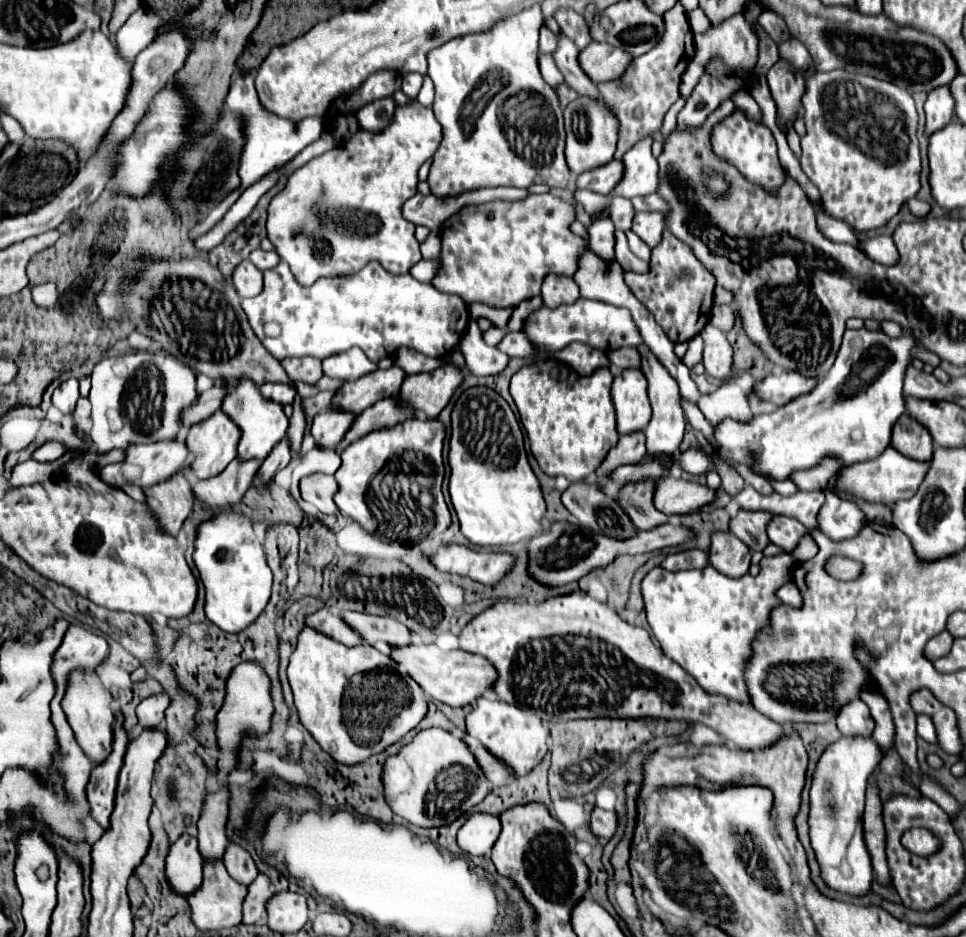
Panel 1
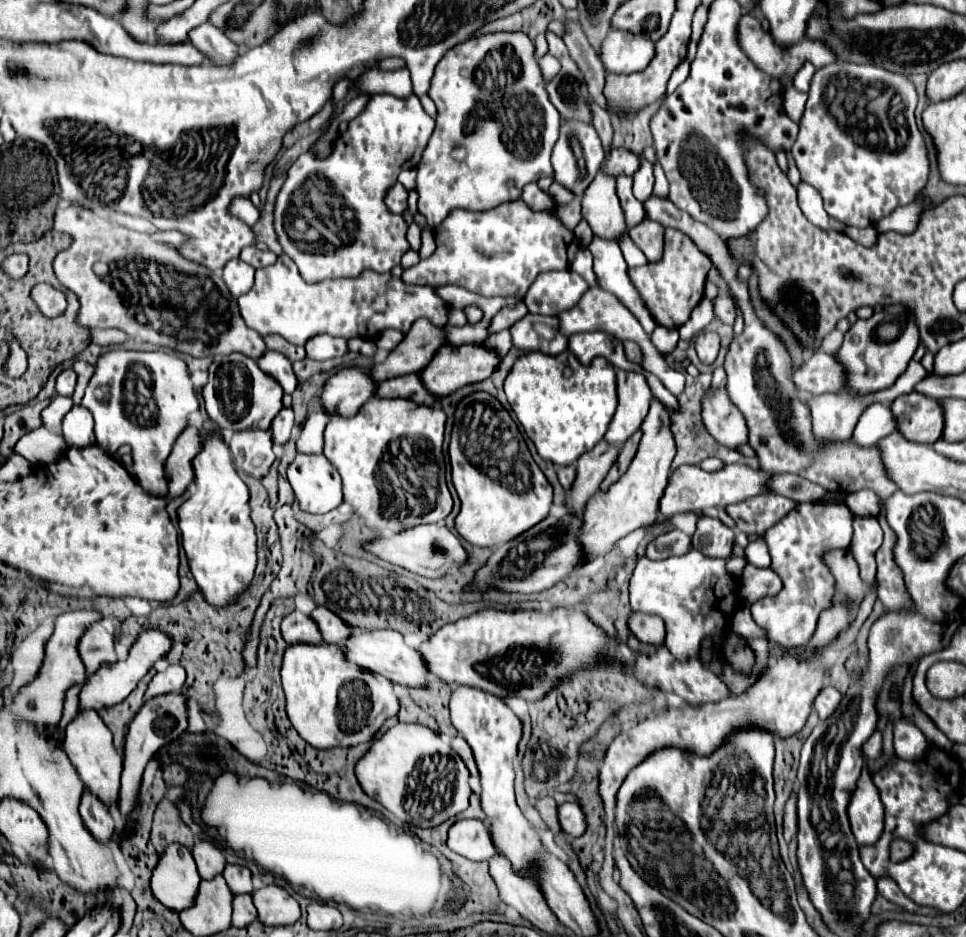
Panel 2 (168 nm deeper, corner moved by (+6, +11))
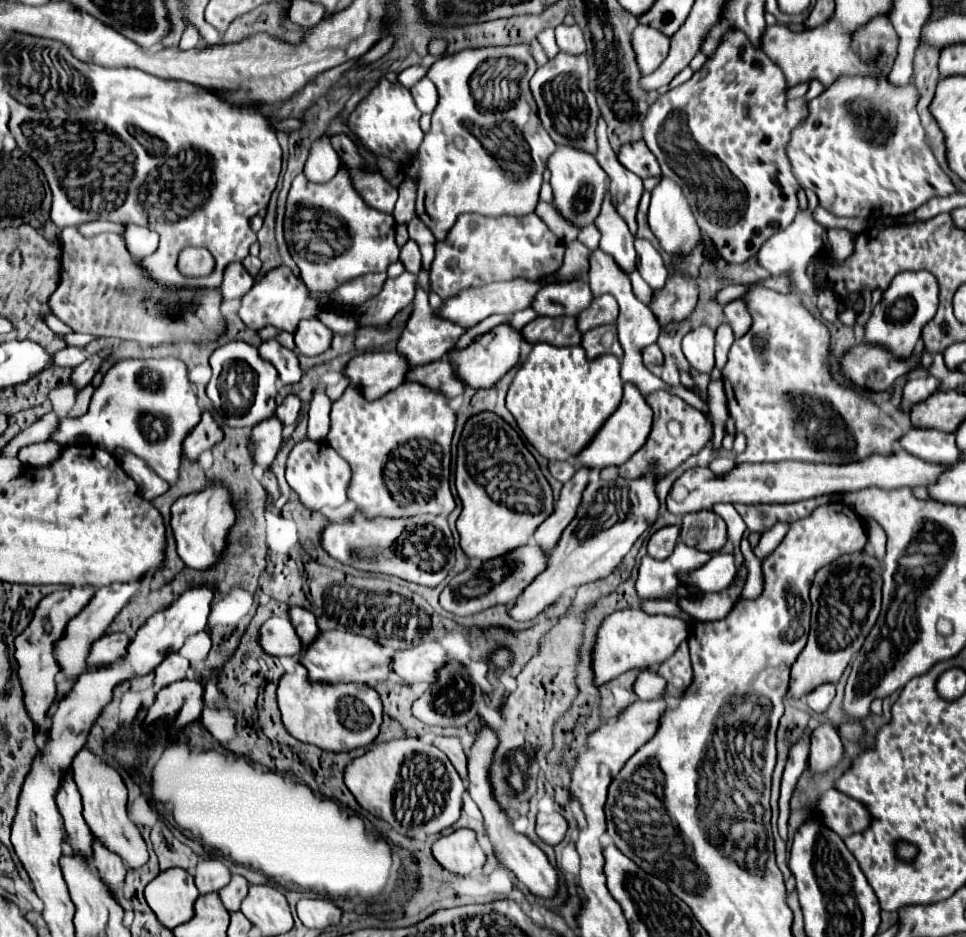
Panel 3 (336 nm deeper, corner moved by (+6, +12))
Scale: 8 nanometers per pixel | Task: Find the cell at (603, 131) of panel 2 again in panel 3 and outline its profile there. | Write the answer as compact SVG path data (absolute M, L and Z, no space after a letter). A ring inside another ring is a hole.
M610 196L604 198L600 216L596 218L596 228L602 234L600 250L614 258L614 262L624 270L624 274L632 274L636 270L636 250L634 236L628 232L626 222L618 216L614 206L610 204Z

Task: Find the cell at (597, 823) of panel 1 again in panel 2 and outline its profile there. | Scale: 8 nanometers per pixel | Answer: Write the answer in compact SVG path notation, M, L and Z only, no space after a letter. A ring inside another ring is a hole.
M578 801L562 803L558 807L558 817L560 817L560 825L566 833L566 839L576 839L588 829L588 819Z

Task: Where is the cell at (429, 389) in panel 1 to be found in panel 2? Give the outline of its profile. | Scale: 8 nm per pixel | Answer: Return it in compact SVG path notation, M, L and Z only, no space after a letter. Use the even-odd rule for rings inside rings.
M470 343L470 345L460 345L460 347L444 345L440 347L440 351L436 351L428 367L424 367L424 371L420 371L418 375L420 379L424 379L424 387L428 387L428 391L432 391L434 395L446 397L468 383L476 383L490 377L490 373L496 369L498 363L500 363L498 355L494 351L484 349L480 343Z

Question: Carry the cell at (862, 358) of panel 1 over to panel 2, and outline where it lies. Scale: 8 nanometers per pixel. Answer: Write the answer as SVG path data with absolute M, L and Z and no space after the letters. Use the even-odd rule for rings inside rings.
M890 305L876 311L870 319L858 319L844 335L844 343L834 353L844 367L844 391L852 395L872 395L888 389L906 371L920 343L914 319L910 321L902 305Z

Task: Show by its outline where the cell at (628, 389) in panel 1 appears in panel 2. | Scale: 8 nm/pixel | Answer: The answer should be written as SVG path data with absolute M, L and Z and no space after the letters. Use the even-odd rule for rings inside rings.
M616 371L618 409L606 431L606 441L624 443L642 423L648 413L652 391L646 377L636 371Z

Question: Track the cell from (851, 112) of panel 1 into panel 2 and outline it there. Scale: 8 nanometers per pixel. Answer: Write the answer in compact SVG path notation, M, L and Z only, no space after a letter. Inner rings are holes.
M830 63L812 77L804 115L800 119L798 139L792 145L802 181L814 185L830 217L852 227L868 227L890 215L896 207L914 201L916 193L928 181L928 153L922 133L916 127L916 87L908 77L890 73L874 65Z

